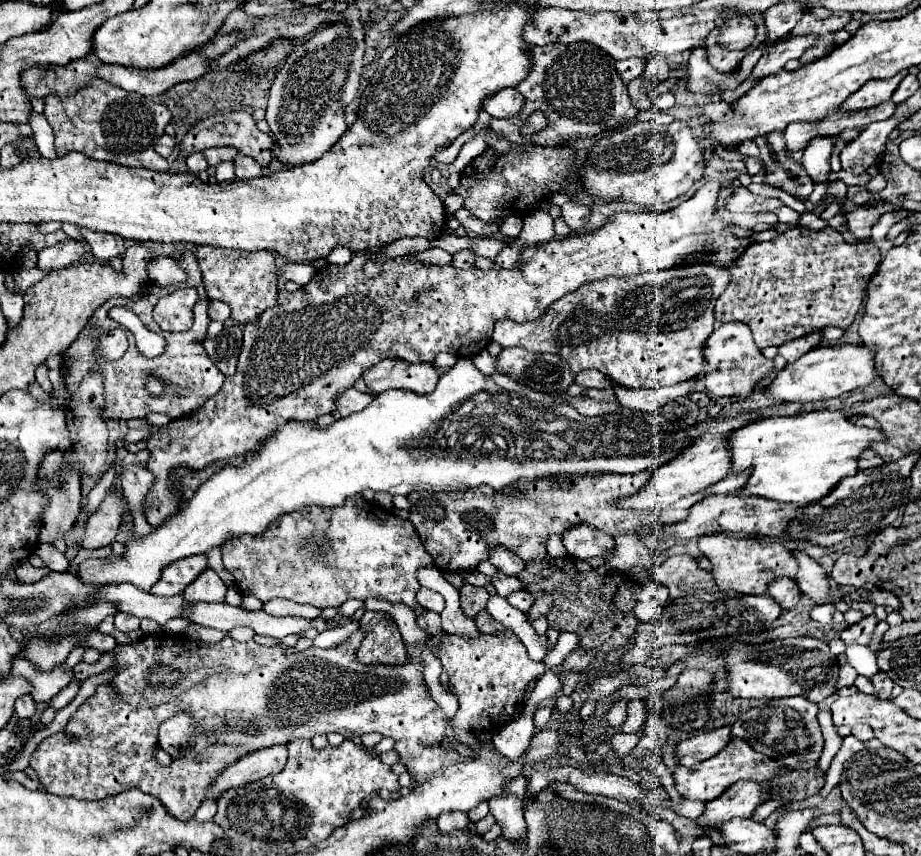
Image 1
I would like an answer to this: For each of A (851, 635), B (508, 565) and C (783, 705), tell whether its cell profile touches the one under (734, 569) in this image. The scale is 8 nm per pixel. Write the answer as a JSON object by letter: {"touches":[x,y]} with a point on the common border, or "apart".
{"A":"apart","B":"apart","C":"apart"}

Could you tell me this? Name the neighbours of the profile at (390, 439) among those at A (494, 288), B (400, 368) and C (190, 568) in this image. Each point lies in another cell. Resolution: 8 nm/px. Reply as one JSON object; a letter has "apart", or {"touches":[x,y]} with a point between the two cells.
{"A":{"touches":[275,433]},"B":{"touches":[410,390]},"C":{"touches":[169,564]}}

